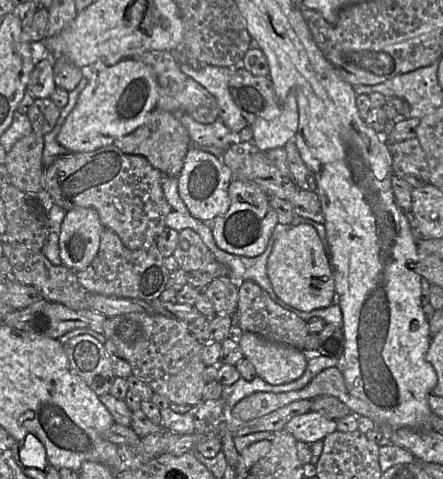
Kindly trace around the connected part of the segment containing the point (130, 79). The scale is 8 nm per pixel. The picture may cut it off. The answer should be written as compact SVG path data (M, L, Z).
M134 58L108 66L102 61L92 65L90 80L64 121L57 136L69 153L86 153L112 145L142 126L158 102L158 82L153 69Z

